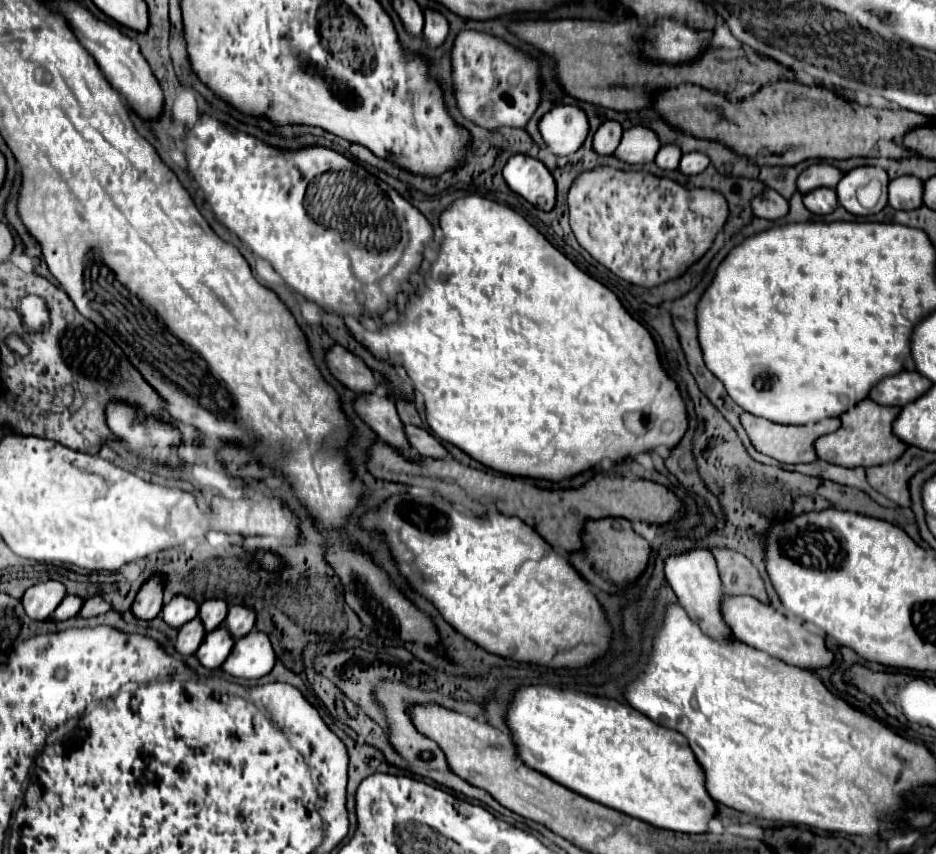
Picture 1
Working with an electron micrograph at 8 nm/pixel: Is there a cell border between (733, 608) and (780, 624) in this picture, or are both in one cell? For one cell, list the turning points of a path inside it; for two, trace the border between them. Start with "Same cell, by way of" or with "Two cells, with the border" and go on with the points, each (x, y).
Same cell, by way of (756, 621)

